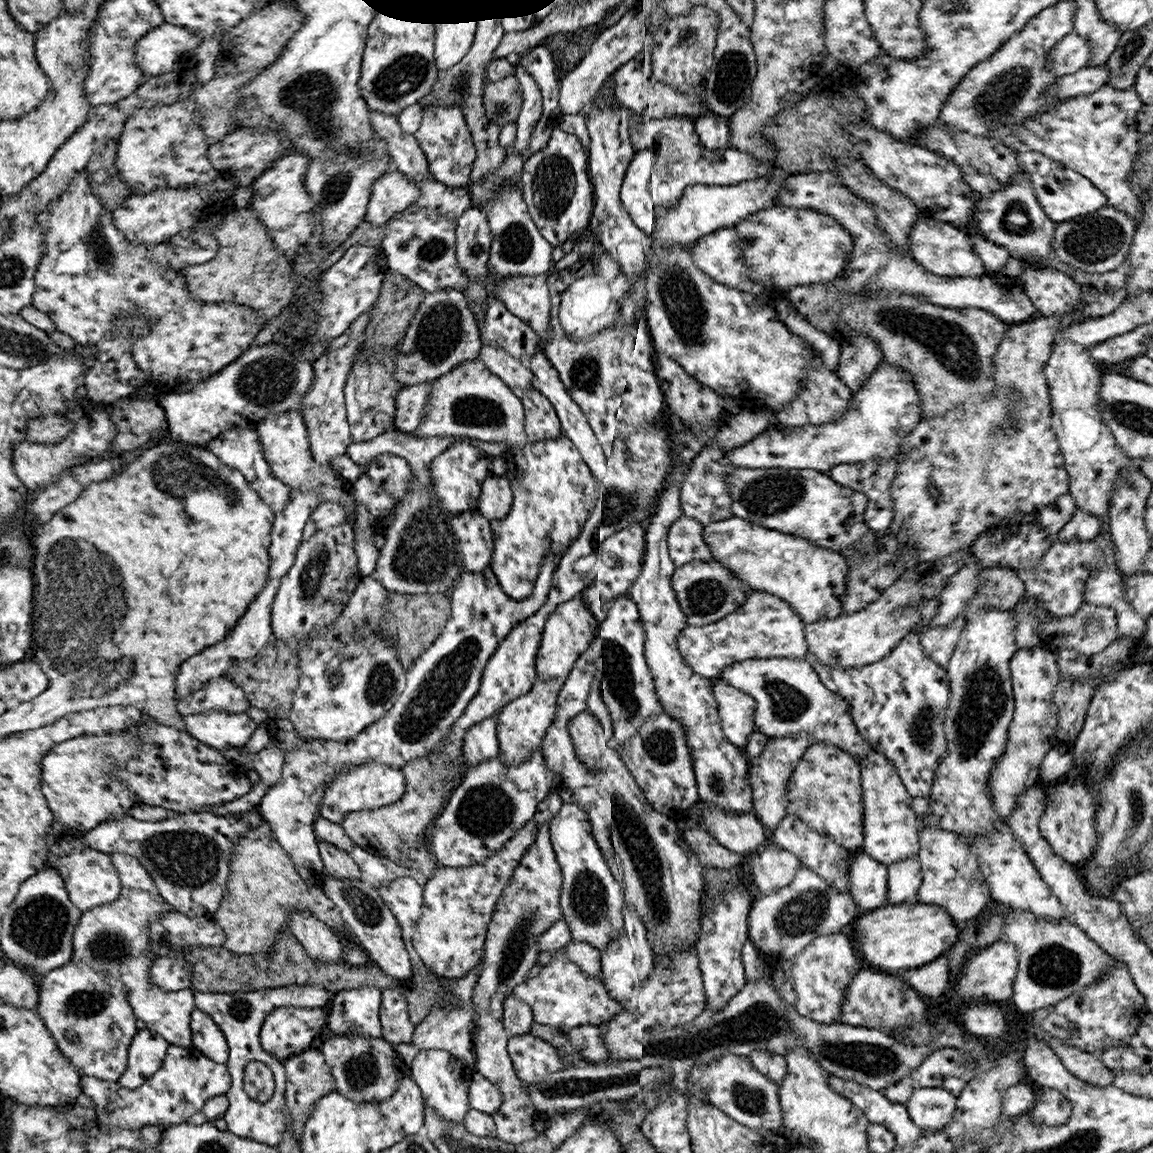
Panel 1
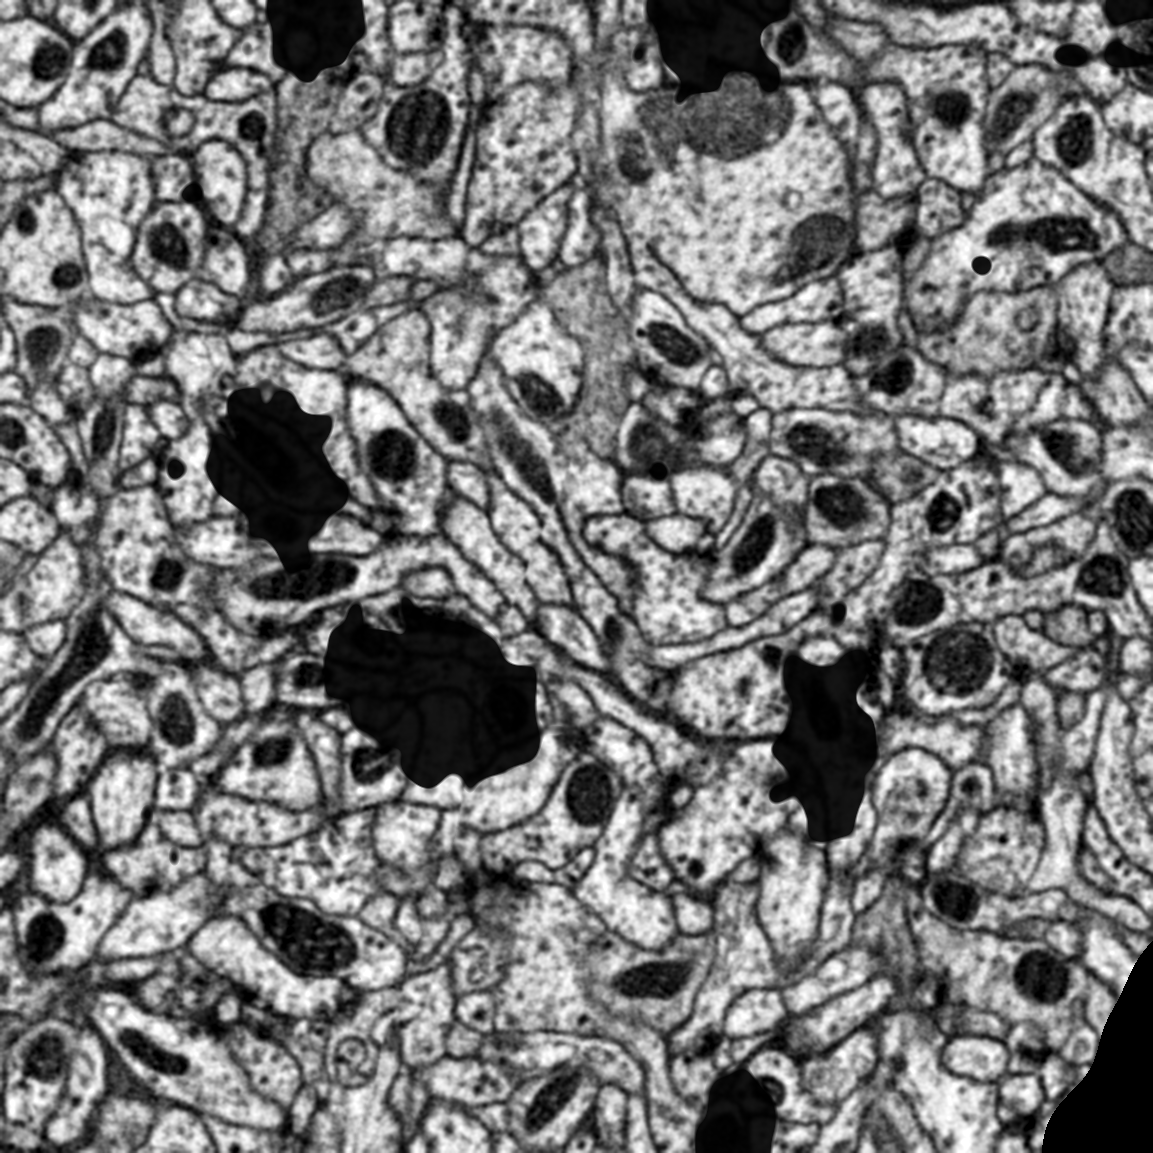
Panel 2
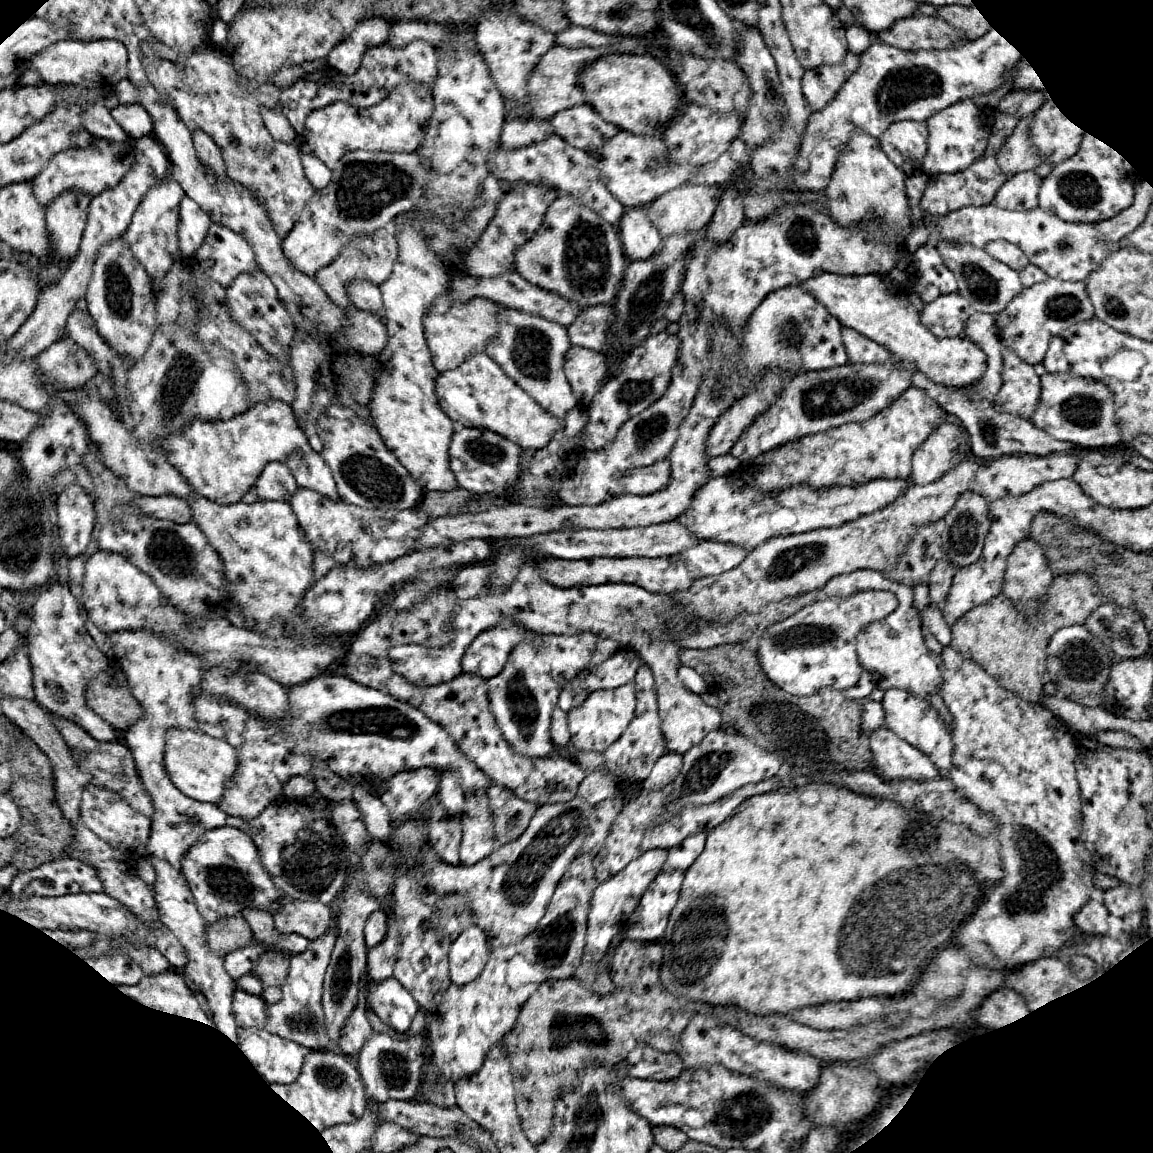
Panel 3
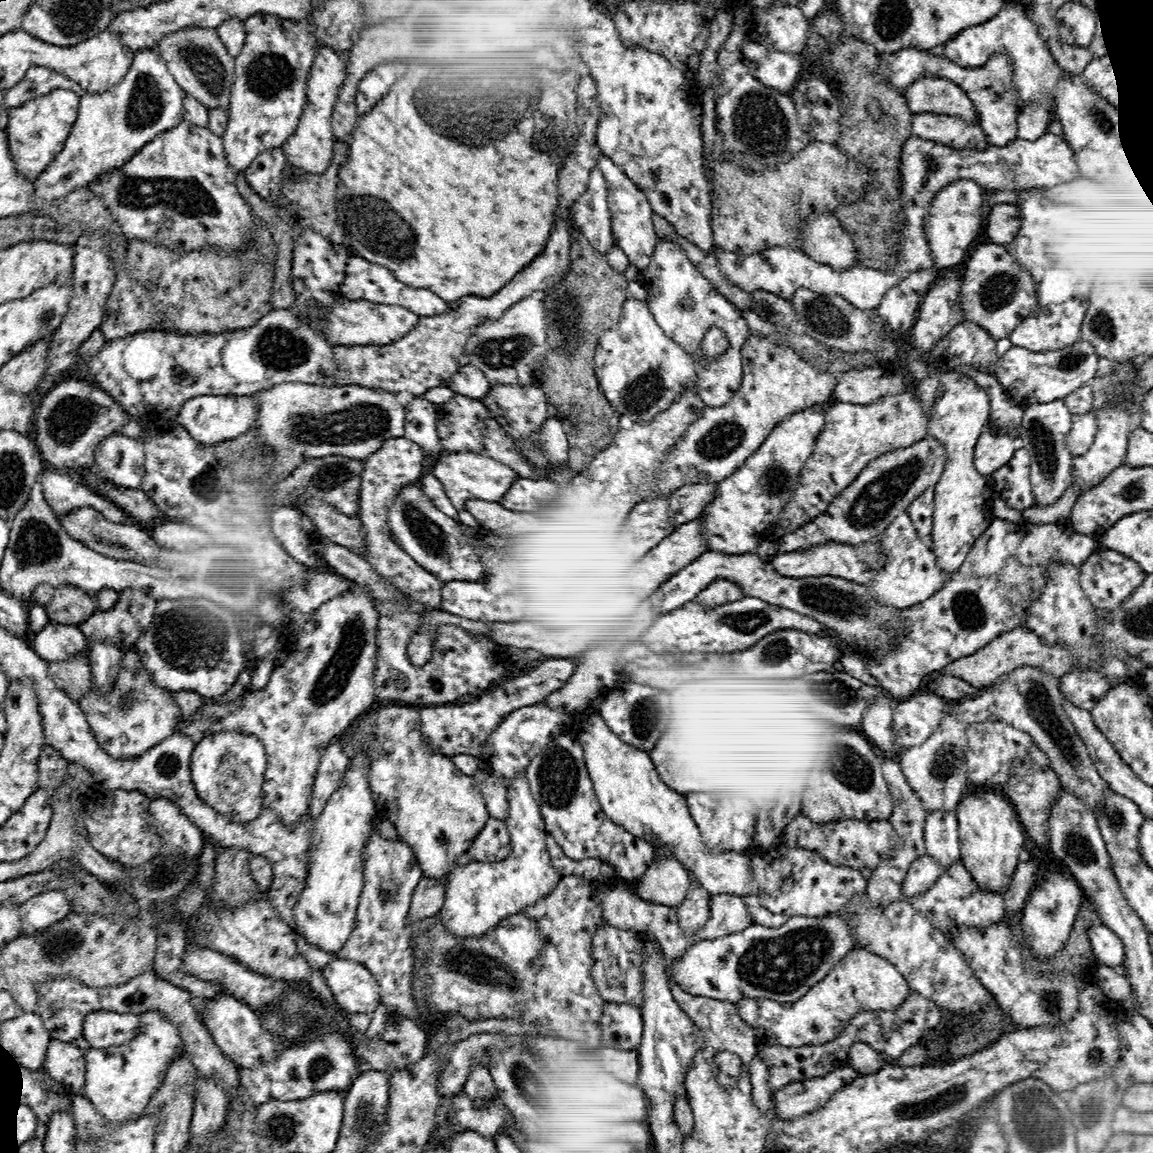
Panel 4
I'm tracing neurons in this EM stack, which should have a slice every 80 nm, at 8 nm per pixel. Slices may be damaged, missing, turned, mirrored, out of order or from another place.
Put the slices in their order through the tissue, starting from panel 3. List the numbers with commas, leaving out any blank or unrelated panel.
3, 4, 2, 1

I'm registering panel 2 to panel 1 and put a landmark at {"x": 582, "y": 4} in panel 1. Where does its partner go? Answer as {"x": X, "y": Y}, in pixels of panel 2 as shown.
{"x": 1116, "y": 745}

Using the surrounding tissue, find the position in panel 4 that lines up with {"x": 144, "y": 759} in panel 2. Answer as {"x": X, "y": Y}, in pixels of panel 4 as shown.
{"x": 972, "y": 799}

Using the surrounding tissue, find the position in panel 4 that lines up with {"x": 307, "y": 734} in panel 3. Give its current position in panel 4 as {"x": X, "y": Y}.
{"x": 310, "y": 701}

